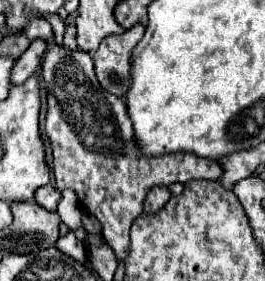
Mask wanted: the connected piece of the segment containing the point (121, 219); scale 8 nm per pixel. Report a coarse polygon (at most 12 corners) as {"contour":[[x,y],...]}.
{"contour":[[45,18],[45,132],[73,190],[119,262],[153,186],[215,180],[191,154],[139,156],[123,98]]}

